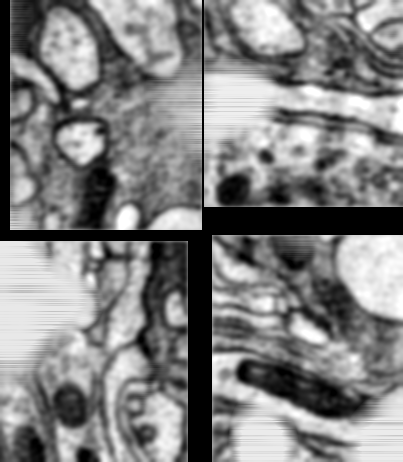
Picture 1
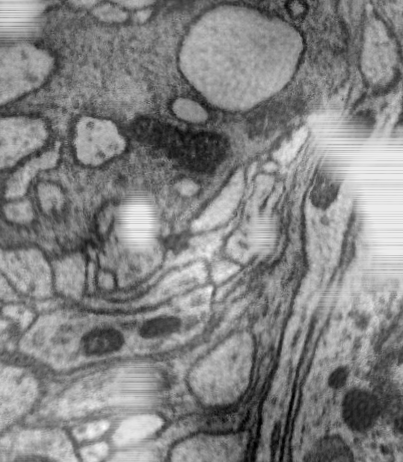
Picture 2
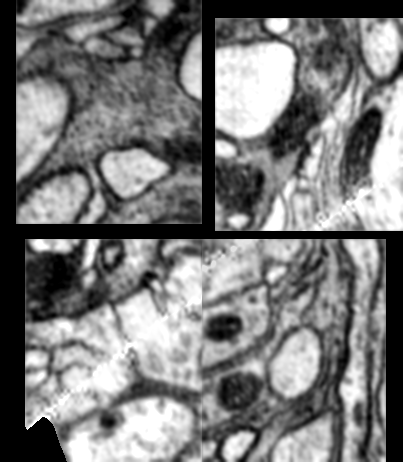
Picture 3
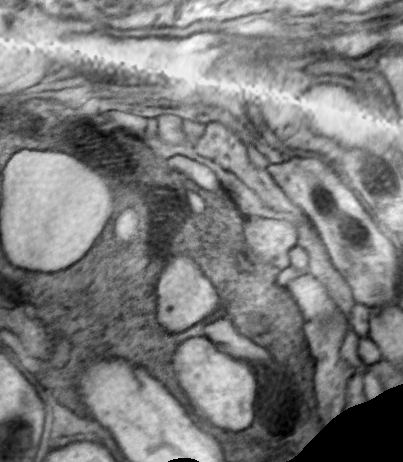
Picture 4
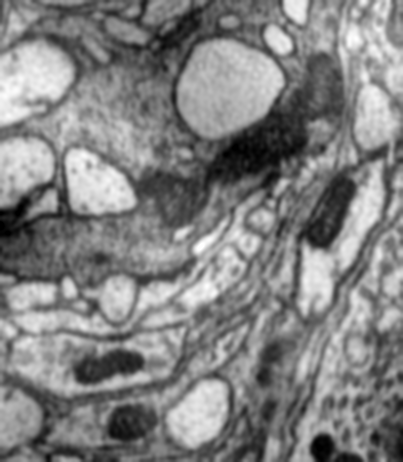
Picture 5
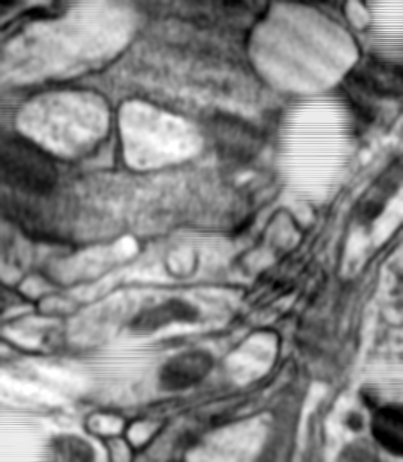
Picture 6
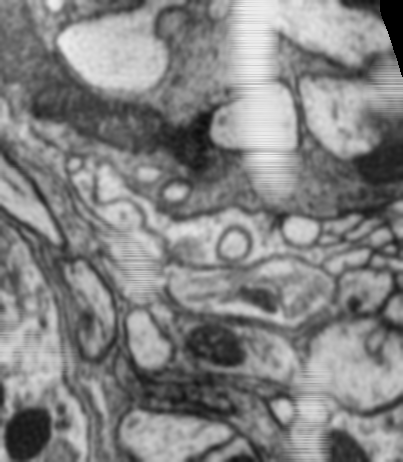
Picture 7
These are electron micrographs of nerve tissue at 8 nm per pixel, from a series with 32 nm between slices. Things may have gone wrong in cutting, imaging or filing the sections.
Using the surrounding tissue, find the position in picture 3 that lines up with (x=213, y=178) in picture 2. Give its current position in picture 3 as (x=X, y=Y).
(x=257, y=206)

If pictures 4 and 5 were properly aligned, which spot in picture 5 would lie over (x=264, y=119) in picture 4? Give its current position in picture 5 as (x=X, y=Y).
(x=228, y=331)

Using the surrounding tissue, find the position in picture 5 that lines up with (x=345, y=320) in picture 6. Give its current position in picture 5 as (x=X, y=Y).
(x=305, y=363)

